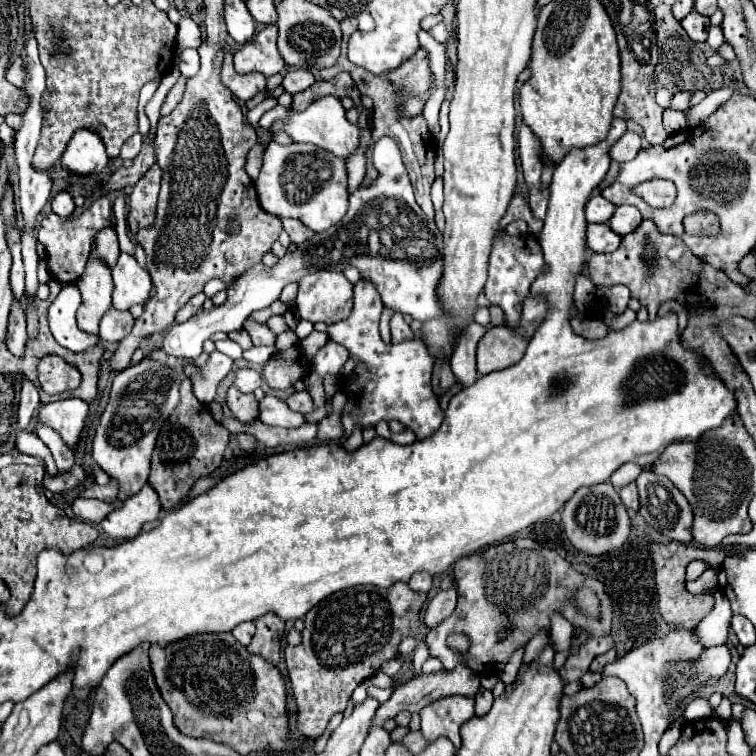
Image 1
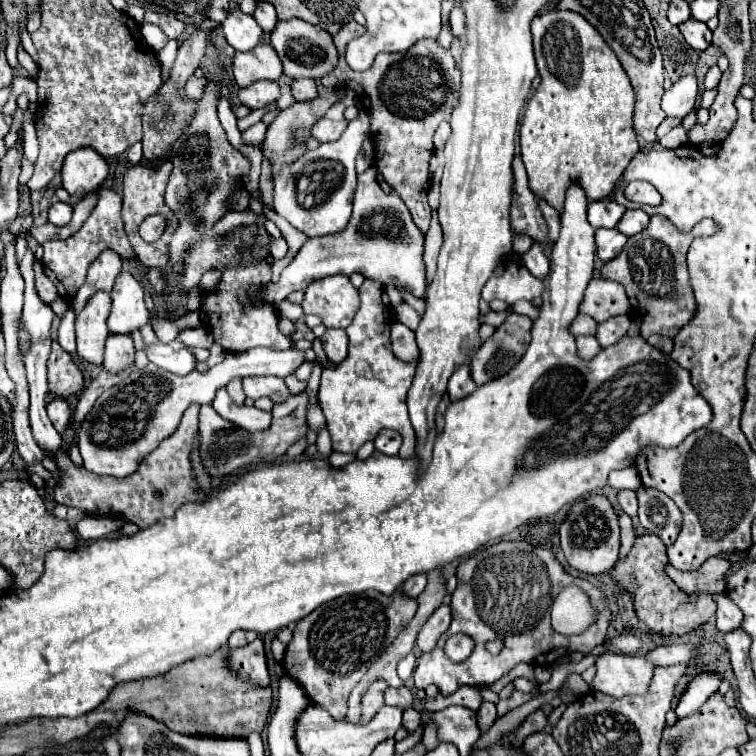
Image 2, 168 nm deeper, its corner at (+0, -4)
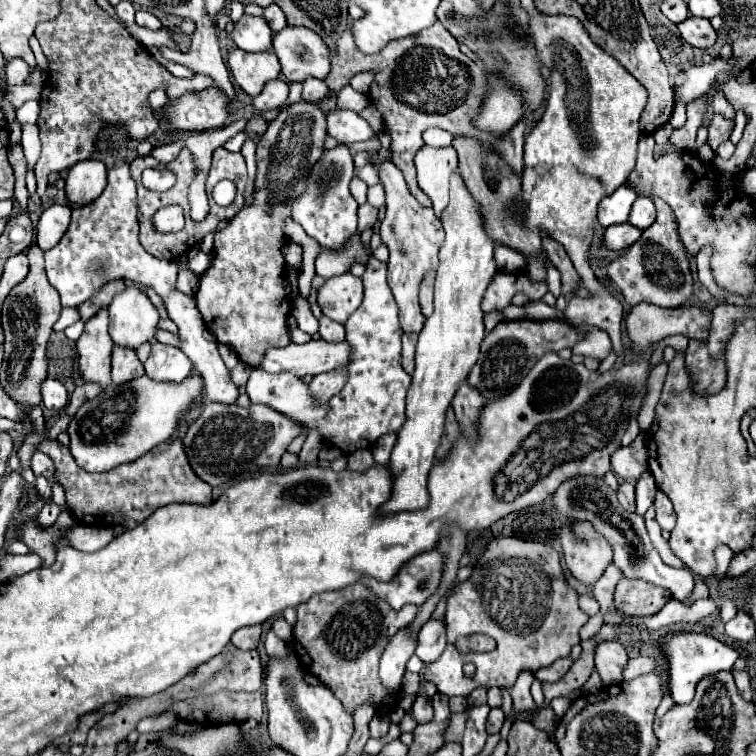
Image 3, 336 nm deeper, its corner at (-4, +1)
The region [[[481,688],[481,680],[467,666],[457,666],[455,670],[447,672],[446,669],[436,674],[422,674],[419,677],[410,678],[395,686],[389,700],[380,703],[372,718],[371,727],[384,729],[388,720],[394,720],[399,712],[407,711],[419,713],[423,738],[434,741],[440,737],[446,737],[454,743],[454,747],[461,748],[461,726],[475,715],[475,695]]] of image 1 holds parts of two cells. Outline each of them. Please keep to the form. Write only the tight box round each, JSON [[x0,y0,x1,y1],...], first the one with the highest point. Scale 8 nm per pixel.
[[371,666,481,729],[419,696,475,748]]

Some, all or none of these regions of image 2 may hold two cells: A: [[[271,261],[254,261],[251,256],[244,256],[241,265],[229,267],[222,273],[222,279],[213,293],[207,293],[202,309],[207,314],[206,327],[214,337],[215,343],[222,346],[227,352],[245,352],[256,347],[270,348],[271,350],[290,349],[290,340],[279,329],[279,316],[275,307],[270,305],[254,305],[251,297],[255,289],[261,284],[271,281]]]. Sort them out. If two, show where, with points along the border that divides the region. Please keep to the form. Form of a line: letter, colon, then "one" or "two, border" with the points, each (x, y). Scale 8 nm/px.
A: one

